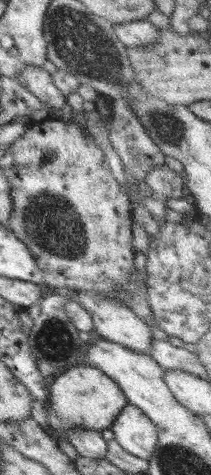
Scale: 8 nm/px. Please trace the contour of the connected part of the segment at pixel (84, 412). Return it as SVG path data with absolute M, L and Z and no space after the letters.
M88 363L64 370L54 379L54 383L50 384L49 389L48 407L46 407L48 425L58 437L64 437L64 439L68 439L65 433L74 427L100 432L110 428L118 413L128 404L122 389L110 377Z

